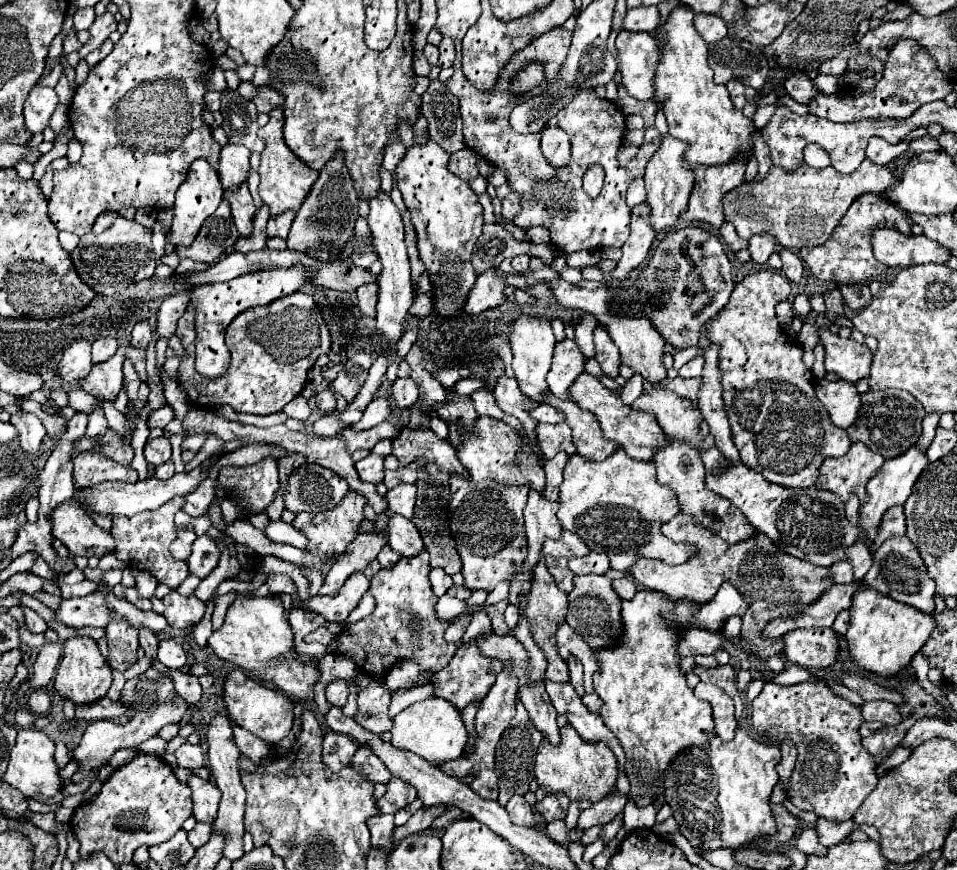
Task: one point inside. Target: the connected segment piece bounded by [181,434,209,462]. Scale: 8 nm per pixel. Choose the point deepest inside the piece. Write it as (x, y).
(191, 445)

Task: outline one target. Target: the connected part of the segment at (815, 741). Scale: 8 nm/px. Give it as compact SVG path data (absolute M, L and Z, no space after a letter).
M811 678L793 686L765 682L761 694L751 702L751 722L771 742L783 738L795 742L799 758L789 780L789 800L799 810L815 812L835 822L851 820L863 800L875 790L879 778L871 756L861 744L859 726L863 720L859 708L829 690L825 680Z

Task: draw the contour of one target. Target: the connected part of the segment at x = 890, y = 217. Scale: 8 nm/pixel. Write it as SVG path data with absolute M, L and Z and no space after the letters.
M863 194L859 200L851 204L851 208L845 212L841 218L839 226L831 234L831 238L815 248L801 248L799 256L807 264L807 268L825 282L837 282L837 284L861 284L867 282L867 278L875 278L881 272L885 272L885 266L879 264L871 252L871 234L877 228L897 228L903 234L911 234L911 224L907 214L891 204L887 198L877 196L877 194Z

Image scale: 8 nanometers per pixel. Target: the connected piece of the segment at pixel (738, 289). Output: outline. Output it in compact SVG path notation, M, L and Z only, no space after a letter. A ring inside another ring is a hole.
M763 270L763 272L757 272L757 274L751 274L751 276L745 276L733 290L729 302L707 322L709 328L707 328L707 336L711 340L711 344L717 344L719 346L719 370L721 370L721 386L723 386L723 400L725 400L725 412L729 416L729 424L731 424L731 432L733 432L733 442L737 446L737 450L741 452L741 462L747 466L747 468L753 468L757 472L763 474L765 480L773 482L773 484L779 484L779 486L785 486L785 488L809 488L809 486L815 486L817 480L819 480L819 466L825 458L829 456L843 456L849 446L851 446L851 440L849 440L849 434L847 430L843 428L835 428L835 424L831 424L829 416L827 416L827 410L823 408L823 404L819 404L819 398L815 394L815 388L813 388L813 374L805 368L801 356L803 356L803 350L797 342L793 342L785 332L783 328L779 326L777 322L777 316L775 316L775 306L783 300L787 300L791 294L791 284L789 280L777 272L777 270Z

